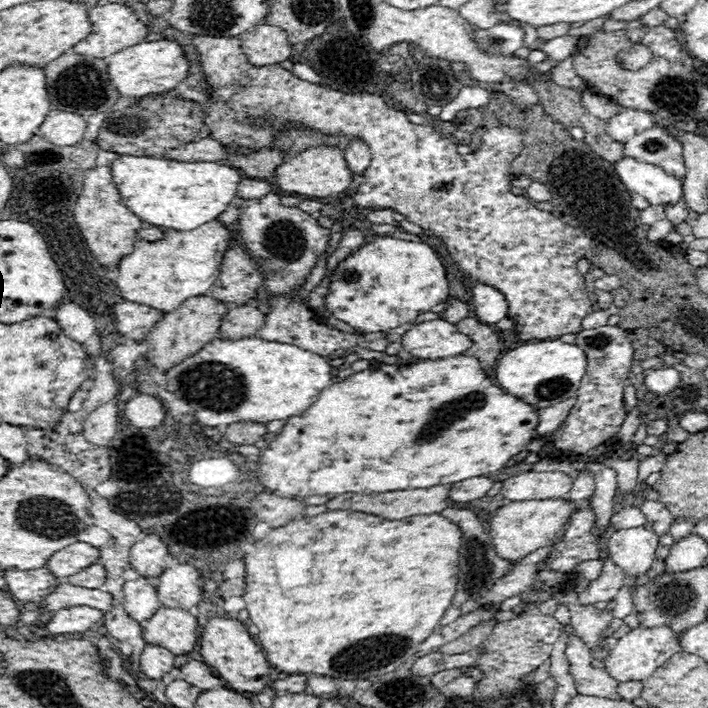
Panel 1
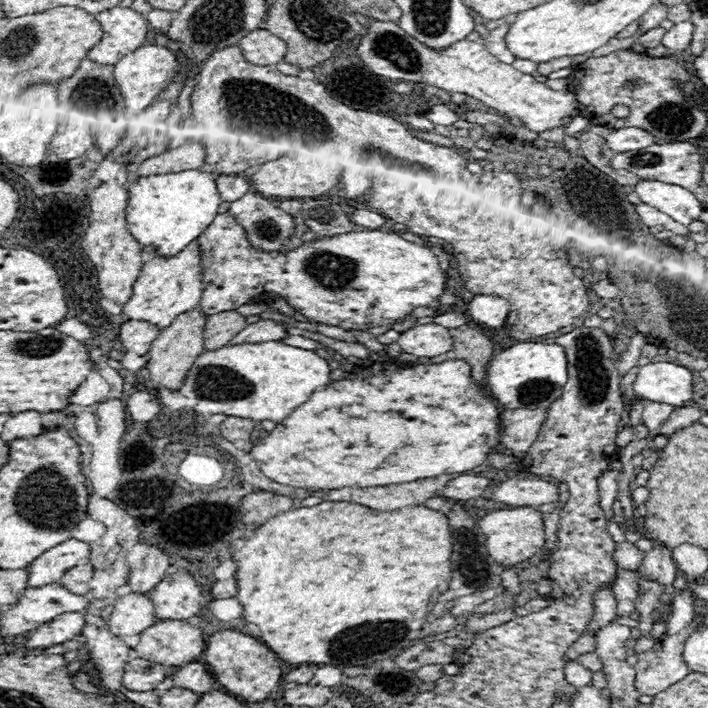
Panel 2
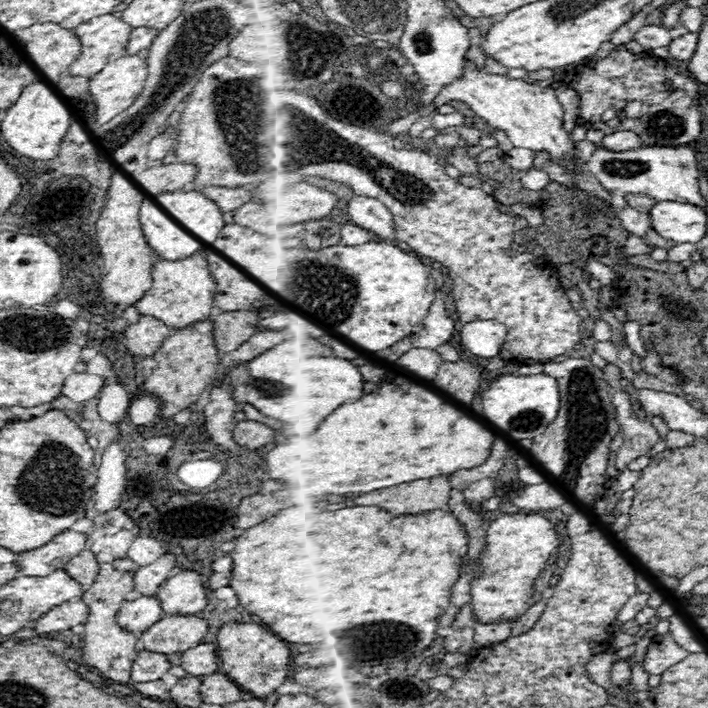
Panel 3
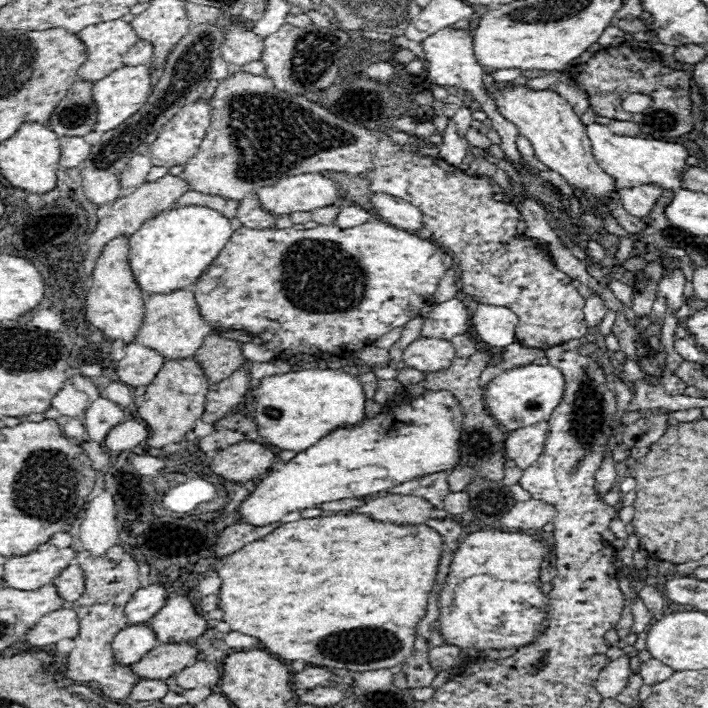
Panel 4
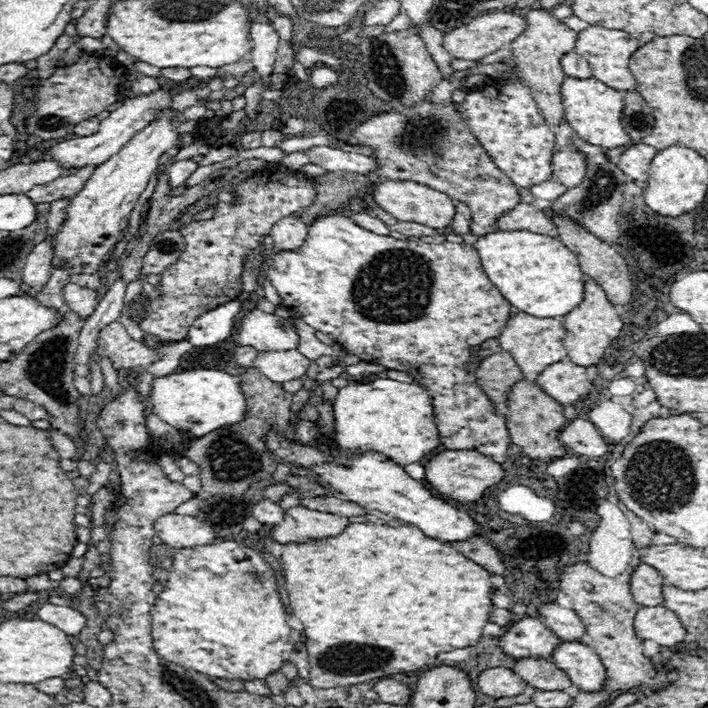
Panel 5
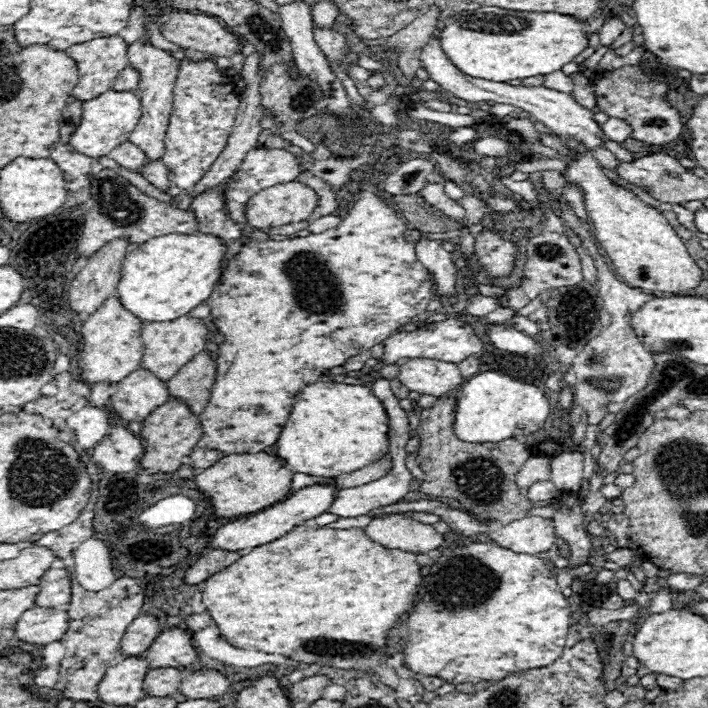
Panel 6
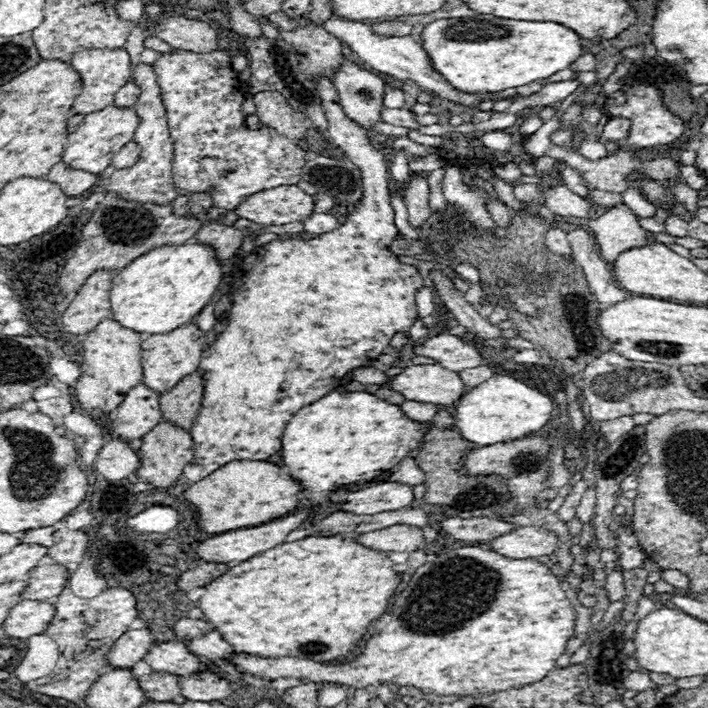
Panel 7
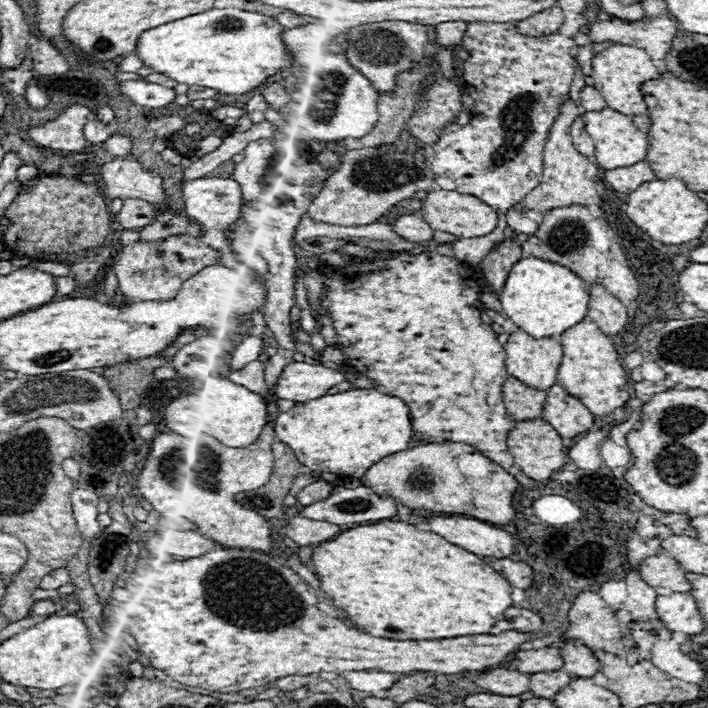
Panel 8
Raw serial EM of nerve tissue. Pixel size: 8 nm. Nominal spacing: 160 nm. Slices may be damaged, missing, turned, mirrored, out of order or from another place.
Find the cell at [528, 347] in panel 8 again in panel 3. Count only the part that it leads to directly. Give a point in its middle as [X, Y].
[182, 289]

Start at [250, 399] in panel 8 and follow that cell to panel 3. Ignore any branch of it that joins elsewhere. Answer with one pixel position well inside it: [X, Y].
[517, 408]

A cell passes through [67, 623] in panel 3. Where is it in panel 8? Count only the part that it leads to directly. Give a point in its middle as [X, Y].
[678, 612]

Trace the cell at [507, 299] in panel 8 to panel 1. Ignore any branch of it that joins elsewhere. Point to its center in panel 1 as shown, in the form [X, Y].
[179, 194]

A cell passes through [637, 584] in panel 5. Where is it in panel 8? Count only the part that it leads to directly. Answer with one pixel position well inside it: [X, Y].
[663, 570]

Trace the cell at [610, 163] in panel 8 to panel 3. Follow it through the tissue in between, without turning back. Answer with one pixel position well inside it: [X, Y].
[115, 86]

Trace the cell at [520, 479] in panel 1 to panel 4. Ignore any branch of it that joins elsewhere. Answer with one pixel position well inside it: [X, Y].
[527, 517]

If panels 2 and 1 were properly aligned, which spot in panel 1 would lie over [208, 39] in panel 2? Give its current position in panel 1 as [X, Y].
[202, 42]

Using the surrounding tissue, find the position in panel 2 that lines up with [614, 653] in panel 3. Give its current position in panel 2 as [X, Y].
[613, 673]

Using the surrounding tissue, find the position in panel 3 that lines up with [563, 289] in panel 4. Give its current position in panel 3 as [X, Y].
[556, 306]

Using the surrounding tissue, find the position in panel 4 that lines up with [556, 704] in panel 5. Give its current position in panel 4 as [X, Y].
[149, 702]

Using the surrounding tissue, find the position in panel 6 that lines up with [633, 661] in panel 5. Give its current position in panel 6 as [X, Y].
[75, 661]

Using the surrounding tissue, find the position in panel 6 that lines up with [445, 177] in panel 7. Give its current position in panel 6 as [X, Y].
[448, 168]

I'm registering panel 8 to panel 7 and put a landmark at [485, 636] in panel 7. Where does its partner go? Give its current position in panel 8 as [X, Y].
[211, 622]

